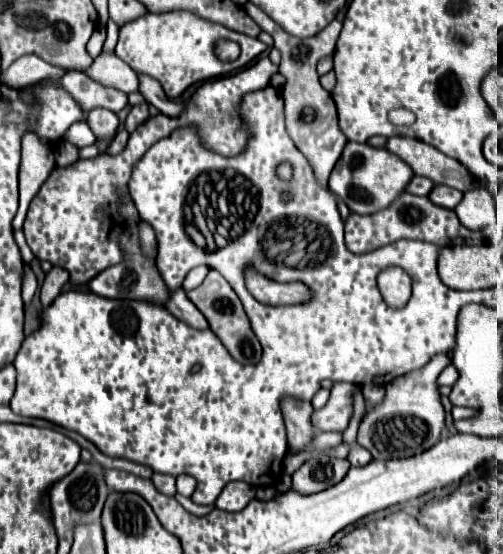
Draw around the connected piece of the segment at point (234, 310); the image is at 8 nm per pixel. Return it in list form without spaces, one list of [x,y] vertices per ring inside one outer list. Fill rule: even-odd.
[[[210,270],[206,280],[198,288],[186,292],[186,296],[206,316],[206,320],[210,324],[210,330],[220,338],[220,342],[226,346],[226,350],[232,354],[234,360],[238,360],[240,364],[256,364],[256,362],[260,362],[262,346],[260,346],[258,338],[254,336],[254,332],[250,328],[250,322],[246,318],[246,312],[242,308],[240,298],[232,290],[232,286],[224,280],[222,274],[218,274],[216,270]]]

